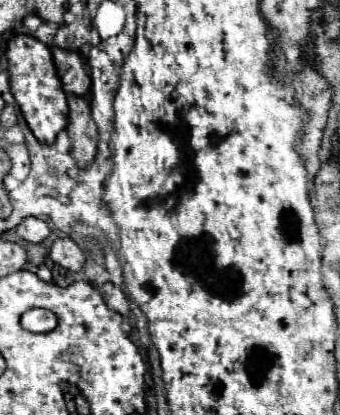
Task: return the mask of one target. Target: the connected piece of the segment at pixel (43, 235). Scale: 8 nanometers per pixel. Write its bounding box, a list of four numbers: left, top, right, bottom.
[17,218,51,244]

